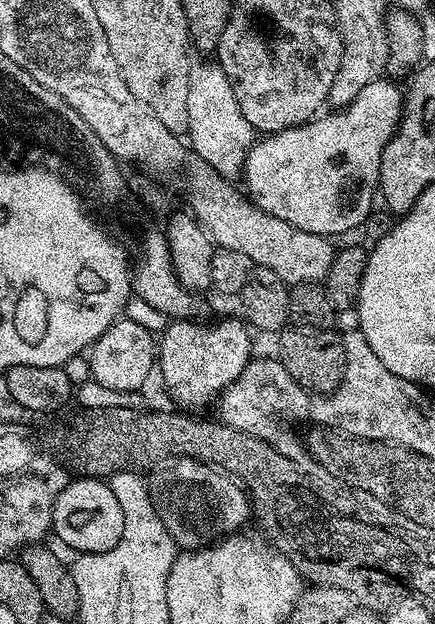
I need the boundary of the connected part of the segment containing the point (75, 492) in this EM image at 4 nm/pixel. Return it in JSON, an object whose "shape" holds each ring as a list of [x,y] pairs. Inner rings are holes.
{"shape":[[[72,478],[66,487],[56,495],[52,503],[51,531],[68,548],[73,548],[73,553],[105,552],[114,550],[122,538],[124,529],[124,511],[114,498],[111,483],[100,478]]]}

